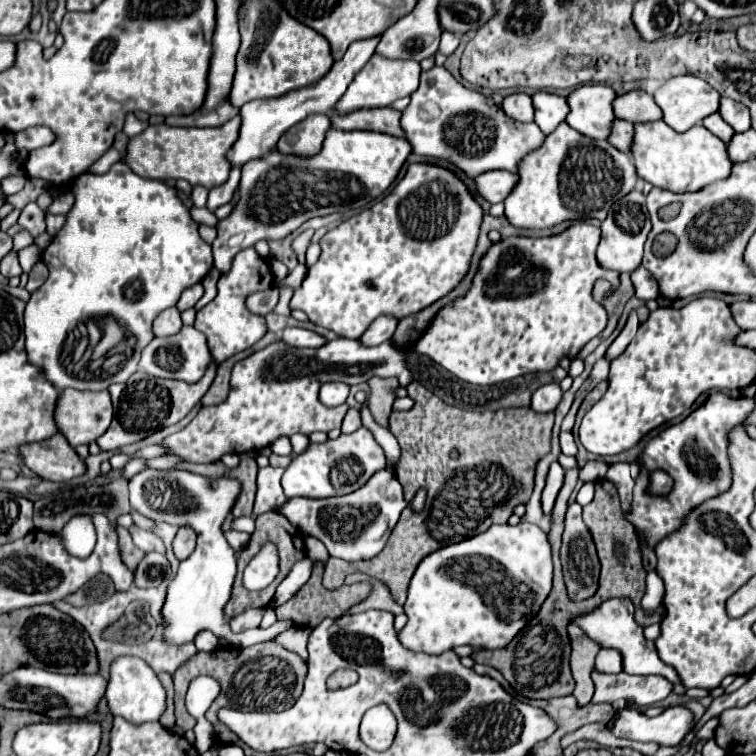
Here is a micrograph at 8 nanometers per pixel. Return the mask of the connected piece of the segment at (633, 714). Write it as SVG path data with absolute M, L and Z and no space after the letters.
M683 705L667 707L657 717L647 717L641 709L627 707L607 723L615 737L655 741L659 745L679 745L693 725L693 713Z

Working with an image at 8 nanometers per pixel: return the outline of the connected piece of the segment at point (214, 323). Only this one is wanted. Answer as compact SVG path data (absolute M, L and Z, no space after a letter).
M245 249L243 253L237 253L231 271L227 275L221 275L219 279L217 297L209 305L205 305L201 311L197 311L197 319L195 319L195 329L205 333L209 351L215 361L221 363L231 355L249 349L253 343L257 343L265 335L267 331L265 317L251 313L245 305L245 299L255 291L269 289L271 285L273 285L273 273L267 261L261 259L255 253L255 249Z

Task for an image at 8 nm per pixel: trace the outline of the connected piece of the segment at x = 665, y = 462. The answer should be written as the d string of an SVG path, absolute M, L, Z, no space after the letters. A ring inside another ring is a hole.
M711 393L707 397L707 401L697 407L687 419L683 419L677 425L667 427L665 431L661 431L657 437L653 437L645 451L641 453L641 461L643 461L643 469L641 475L635 479L635 489L633 489L633 509L629 515L625 515L637 531L643 531L647 543L651 547L655 547L659 543L659 539L663 539L667 533L679 529L681 523L681 515L685 515L689 511L689 507L699 505L703 499L711 499L723 491L727 491L727 487L731 485L731 467L729 467L729 459L727 459L727 431L735 425L741 425L747 415L753 411L753 399L749 397L729 397L725 393ZM697 443L699 451L693 451L697 457L703 457L705 461L711 459L715 465L715 473L713 477L703 477L699 473L693 471L693 467L687 463L687 453L689 453L689 445ZM653 469L663 469L667 471L675 485L673 491L665 497L651 497L647 493L647 473Z

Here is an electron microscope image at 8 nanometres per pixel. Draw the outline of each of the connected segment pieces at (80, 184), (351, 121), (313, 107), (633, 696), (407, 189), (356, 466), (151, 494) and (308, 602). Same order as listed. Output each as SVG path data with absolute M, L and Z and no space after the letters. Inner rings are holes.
M117 161L107 173L103 175L93 175L93 173L83 173L79 175L75 181L73 181L73 195L75 195L75 205L73 209L67 213L67 221L63 225L63 229L53 237L53 241L49 243L49 247L41 253L41 261L47 265L49 269L49 277L47 281L31 293L31 299L27 303L27 309L25 309L25 347L27 347L27 355L29 355L29 361L35 363L35 367L43 369L45 377L59 389L67 389L67 387L73 387L73 389L81 389L81 391L103 391L107 389L109 385L113 383L123 383L127 381L135 371L137 371L137 363L139 363L139 357L141 357L141 351L143 347L155 337L151 327L153 327L153 319L167 307L173 307L181 293L197 283L201 283L207 273L213 269L213 255L211 255L211 245L205 243L199 233L197 233L197 223L191 219L191 213L189 209L181 203L181 199L177 197L177 191L173 187L167 187L165 183L161 181L153 181L153 179L143 179L139 175L135 175L123 161ZM105 315L111 315L117 319L117 323L121 327L125 327L125 331L131 333L131 337L135 339L135 345L133 349L131 347L113 347L109 353L105 353L103 357L99 359L93 359L93 351L89 351L89 333L87 333L87 327L85 323L87 321L93 321L97 317L105 317Z
M377 107L377 109L361 109L349 115L329 115L331 125L337 129L371 129L389 133L395 137L403 137L403 129L399 127L401 113L391 107Z
M377 35L377 37L369 37L369 39L361 39L357 43L351 43L347 53L339 61L335 61L331 71L317 85L311 85L311 87L305 87L305 89L299 89L299 91L291 91L291 95L283 95L283 99L257 99L257 101L245 103L241 107L241 113L239 113L241 115L239 137L225 155L227 161L231 163L231 167L241 167L247 161L253 161L253 159L259 159L259 157L267 155L277 145L279 137L289 127L303 121L307 115L327 113L343 97L343 93L347 91L355 73L359 73L365 67L365 63L371 59L379 39L381 37Z
M593 671L595 683L593 703L613 703L617 699L627 699L637 707L649 707L663 701L671 693L671 683L659 675L607 675Z
M425 163L409 165L405 177L387 197L323 235L321 257L307 269L301 291L293 293L291 307L301 309L311 323L353 339L361 337L379 315L395 315L397 319L413 315L447 295L469 271L481 217L483 209L451 171Z
M361 427L351 435L339 435L335 441L311 443L307 451L293 457L289 463L281 485L289 499L293 497L309 497L309 499L325 499L335 495L347 495L355 489L363 487L379 469L387 467L387 459L379 443L375 443L373 435Z
M143 469L129 481L131 507L153 521L167 521L171 525L183 527L191 525L197 531L197 549L191 557L181 561L175 579L167 587L165 605L161 609L163 619L163 639L171 645L185 645L195 641L199 631L211 631L215 637L225 639L233 647L247 647L257 643L257 639L239 639L229 629L223 607L231 599L231 587L237 573L235 551L223 537L223 519L231 513L231 503L239 495L239 483L233 479L209 481L207 477L193 475L189 471L153 471Z
M317 563L313 567L313 575L311 575L307 587L303 587L303 591L299 591L299 595L295 595L295 599L287 601L285 605L275 607L277 619L279 621L291 621L295 627L315 627L325 617L341 617L341 615L345 615L353 605L367 599L367 595L373 589L371 583L353 583L353 585L343 585L343 587L339 587L335 591L329 591L329 589L325 589L321 585L321 577L323 577L323 565Z

